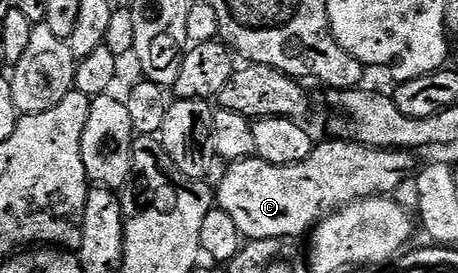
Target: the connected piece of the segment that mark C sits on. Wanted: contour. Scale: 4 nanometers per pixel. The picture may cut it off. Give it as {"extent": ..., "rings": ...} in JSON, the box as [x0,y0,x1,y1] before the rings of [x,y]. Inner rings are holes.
{"extent":[215,138,414,241],"rings":[[[328,138],[314,143],[311,154],[303,158],[303,162],[291,166],[275,166],[266,160],[250,158],[234,160],[215,184],[215,204],[222,212],[226,212],[235,222],[246,241],[280,240],[288,241],[288,236],[301,236],[312,233],[313,229],[325,219],[332,216],[339,208],[354,204],[357,200],[366,200],[368,196],[389,196],[405,179],[412,177],[414,153],[396,148],[368,148],[366,144],[356,144],[353,140]]]}

